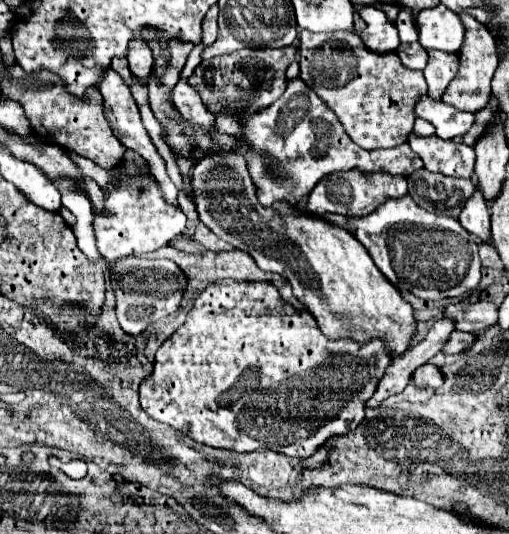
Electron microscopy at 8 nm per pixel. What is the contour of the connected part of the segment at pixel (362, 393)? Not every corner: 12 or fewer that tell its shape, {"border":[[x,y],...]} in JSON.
{"border":[[209,284],[139,386],[207,446],[311,456],[393,358]]}

